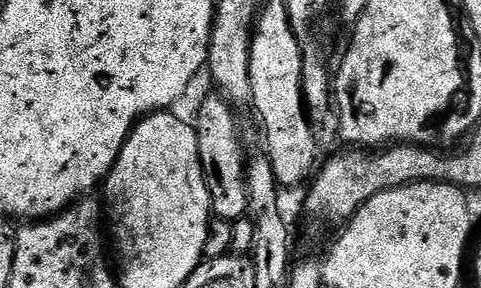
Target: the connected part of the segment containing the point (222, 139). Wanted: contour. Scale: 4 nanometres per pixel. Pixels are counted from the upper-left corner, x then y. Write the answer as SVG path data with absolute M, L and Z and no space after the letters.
M214 95L198 107L195 120L199 159L205 172L212 212L230 223L244 218L249 208L249 192L245 189L247 153L241 150L241 141L237 138L237 117L232 108L234 106L226 98Z

